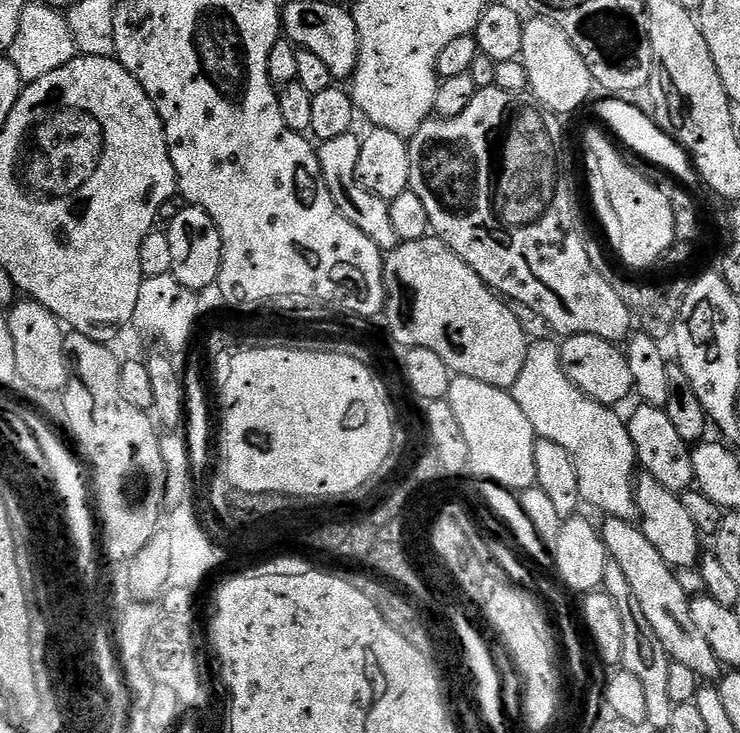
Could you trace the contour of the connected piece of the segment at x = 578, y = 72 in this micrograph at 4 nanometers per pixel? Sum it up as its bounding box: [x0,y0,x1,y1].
[520,18,594,118]

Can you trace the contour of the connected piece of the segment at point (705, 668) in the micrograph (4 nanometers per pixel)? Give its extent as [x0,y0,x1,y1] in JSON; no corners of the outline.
[602,516,722,678]

